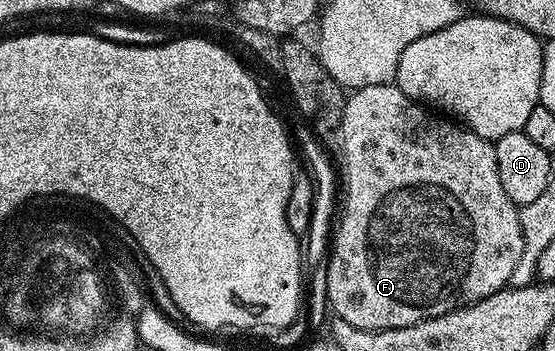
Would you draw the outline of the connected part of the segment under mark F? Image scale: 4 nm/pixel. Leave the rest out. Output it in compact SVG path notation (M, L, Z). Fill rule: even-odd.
M396 83L372 84L348 93L339 133L340 140L339 180L343 185L343 192L345 188L345 209L342 212L340 209L339 212L339 223L331 240L326 270L328 307L336 319L351 322L351 326L372 332L415 326L415 322L439 318L441 314L479 302L508 285L515 274L515 266L519 266L521 255L525 253L525 243L518 205L513 204L511 198L507 198L503 182L499 182L499 162L495 158L495 147L490 141L452 119L434 114L426 105L418 104L410 96L403 94L403 90L398 88Z

